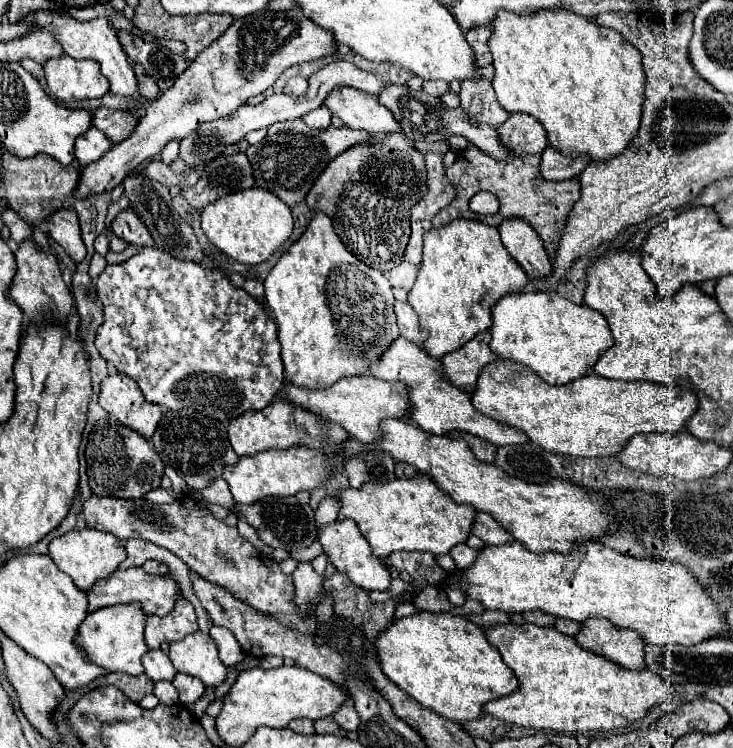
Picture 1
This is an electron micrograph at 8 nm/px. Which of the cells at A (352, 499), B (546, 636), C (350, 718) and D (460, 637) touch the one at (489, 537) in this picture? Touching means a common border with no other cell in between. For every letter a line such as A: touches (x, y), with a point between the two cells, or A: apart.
A: touches (473, 523)
B: apart
C: apart
D: apart

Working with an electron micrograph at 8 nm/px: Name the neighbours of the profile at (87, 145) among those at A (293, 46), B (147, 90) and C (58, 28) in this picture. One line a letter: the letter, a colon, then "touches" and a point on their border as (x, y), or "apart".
A: touches (99, 158)
B: apart
C: apart

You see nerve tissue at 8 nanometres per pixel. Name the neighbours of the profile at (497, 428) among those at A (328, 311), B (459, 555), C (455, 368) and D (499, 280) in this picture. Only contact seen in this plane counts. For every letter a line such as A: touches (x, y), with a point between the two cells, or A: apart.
A: touches (382, 355)
B: apart
C: touches (452, 381)
D: touches (428, 355)

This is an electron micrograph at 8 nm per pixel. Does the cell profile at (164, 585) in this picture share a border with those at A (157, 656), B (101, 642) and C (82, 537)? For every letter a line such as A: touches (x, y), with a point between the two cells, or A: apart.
A: apart
B: touches (121, 603)
C: touches (102, 579)

